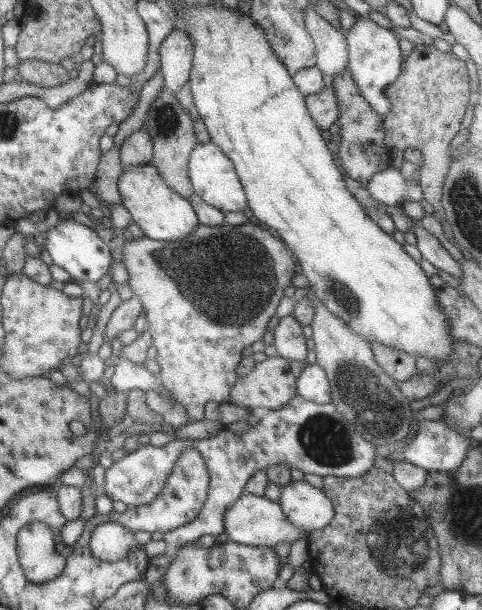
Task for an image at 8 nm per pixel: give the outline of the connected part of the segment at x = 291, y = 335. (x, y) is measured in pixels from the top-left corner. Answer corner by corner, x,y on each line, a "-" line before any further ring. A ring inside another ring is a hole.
292,314
281,317
273,330
273,346
276,348
276,354
281,358
298,360
305,363
305,337
301,334
302,324
297,322

